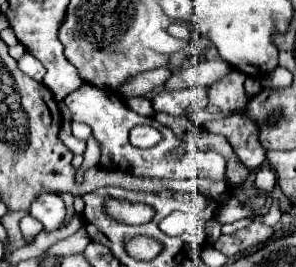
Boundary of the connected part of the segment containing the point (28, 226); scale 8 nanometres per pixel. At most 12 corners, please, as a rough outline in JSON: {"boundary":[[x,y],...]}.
{"boundary":[[35,217],[21,219],[23,235],[33,239],[43,225]]}

